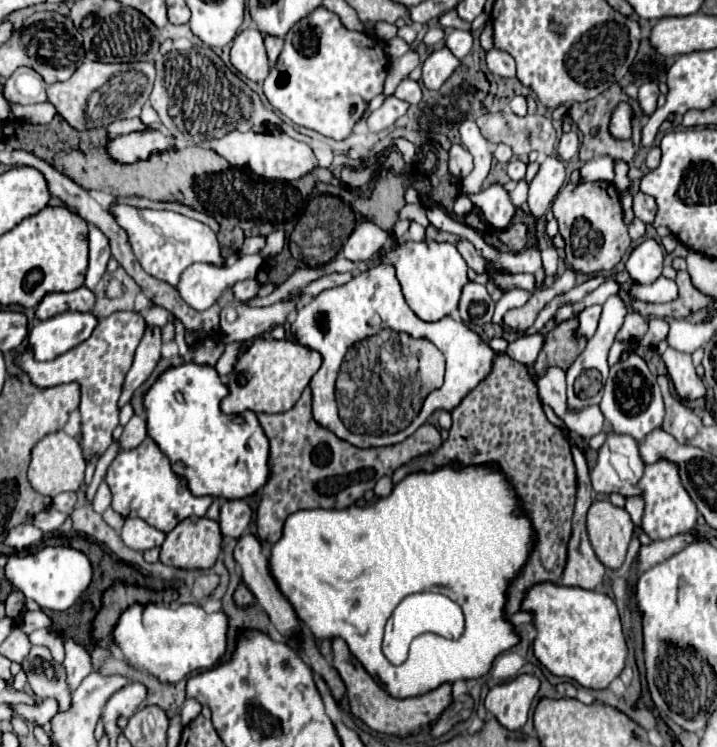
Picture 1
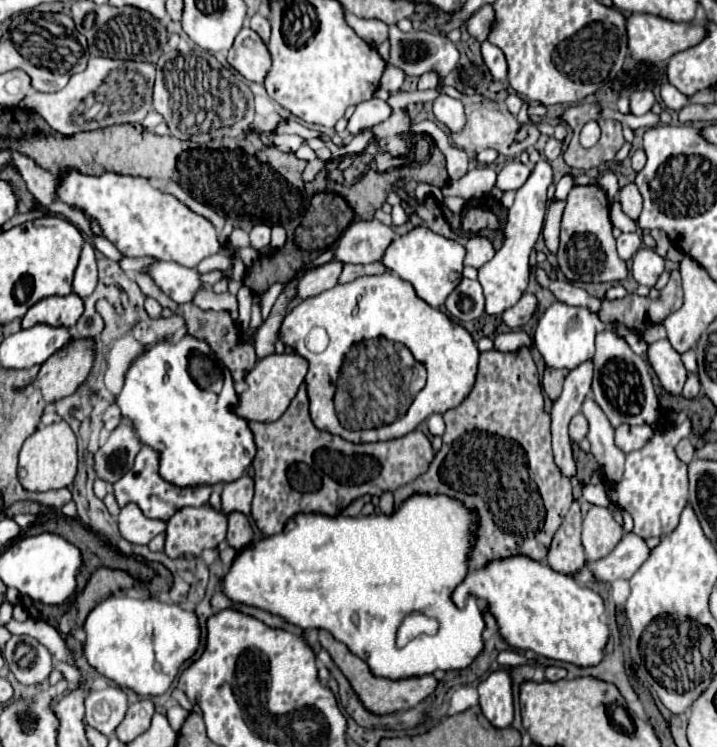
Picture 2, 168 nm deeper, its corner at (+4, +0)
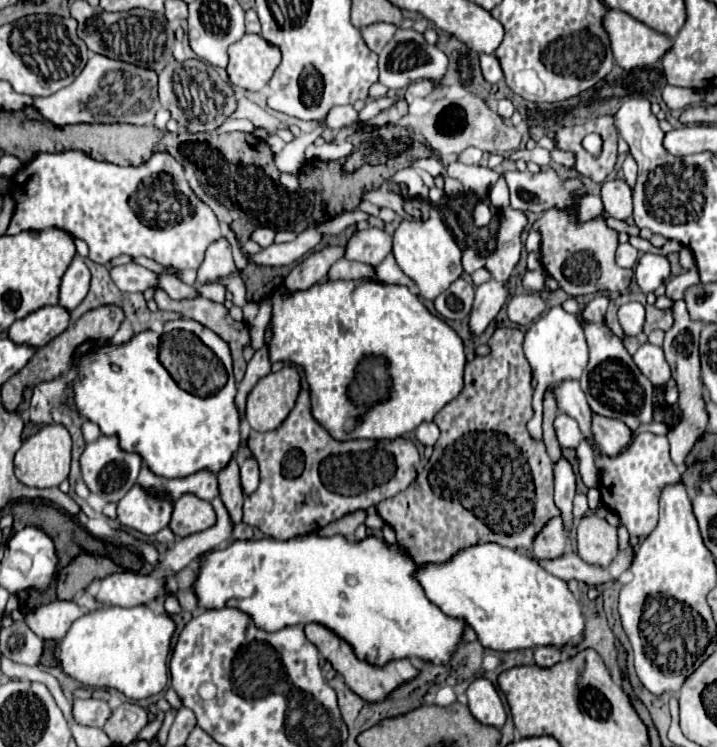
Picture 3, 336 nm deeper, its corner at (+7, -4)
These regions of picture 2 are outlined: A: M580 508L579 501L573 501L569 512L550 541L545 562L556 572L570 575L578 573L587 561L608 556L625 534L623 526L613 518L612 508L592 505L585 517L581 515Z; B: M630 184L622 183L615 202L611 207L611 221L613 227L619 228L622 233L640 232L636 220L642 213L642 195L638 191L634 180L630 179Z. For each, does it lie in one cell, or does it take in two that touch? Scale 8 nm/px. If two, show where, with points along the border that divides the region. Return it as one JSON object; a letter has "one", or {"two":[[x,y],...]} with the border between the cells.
{"A":{"two":[[583,517],[580,541],[586,561]]},"B":{"two":[[616,199],[621,209],[635,221]]}}

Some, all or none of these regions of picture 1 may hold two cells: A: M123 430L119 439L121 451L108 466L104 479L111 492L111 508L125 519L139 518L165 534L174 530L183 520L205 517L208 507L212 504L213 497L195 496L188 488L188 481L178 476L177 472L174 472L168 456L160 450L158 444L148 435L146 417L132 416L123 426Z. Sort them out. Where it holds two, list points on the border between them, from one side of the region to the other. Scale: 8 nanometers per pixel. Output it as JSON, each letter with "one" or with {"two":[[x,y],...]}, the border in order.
{"A":{"two":[[148,435],[134,447],[121,449]]}}

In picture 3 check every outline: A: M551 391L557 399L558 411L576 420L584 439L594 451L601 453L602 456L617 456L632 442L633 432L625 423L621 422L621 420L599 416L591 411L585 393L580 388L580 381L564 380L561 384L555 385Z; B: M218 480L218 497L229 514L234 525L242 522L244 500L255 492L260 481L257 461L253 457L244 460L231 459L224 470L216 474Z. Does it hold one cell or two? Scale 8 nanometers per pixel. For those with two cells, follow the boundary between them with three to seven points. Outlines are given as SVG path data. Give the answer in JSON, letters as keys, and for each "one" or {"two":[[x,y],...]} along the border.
{"A":{"two":[[593,413],[591,417],[591,435],[596,444],[597,451]]},"B":{"two":[[240,462],[239,482],[242,494],[245,497]]}}

